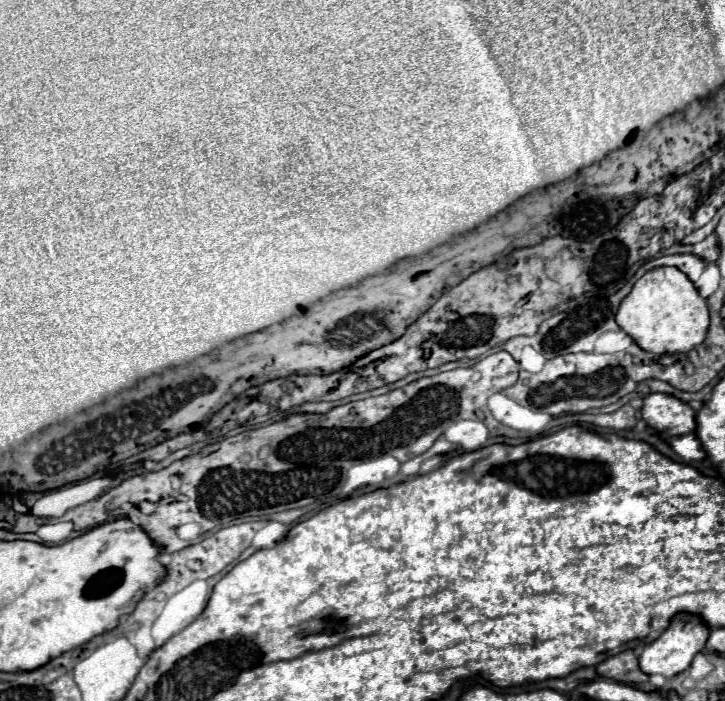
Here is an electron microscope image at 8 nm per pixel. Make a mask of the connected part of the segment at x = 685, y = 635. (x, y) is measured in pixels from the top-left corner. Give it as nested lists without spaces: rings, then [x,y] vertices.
[[[679,614],[673,618],[671,626],[655,642],[647,644],[639,652],[639,668],[649,676],[661,674],[665,678],[673,678],[691,666],[697,652],[701,652],[701,648],[705,648],[707,638],[709,638],[709,628],[705,624],[701,624],[699,618],[689,616],[689,614]]]

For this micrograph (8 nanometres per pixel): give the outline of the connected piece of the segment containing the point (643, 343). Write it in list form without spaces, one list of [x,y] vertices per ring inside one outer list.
[[[653,268],[649,270],[645,276],[641,276],[633,290],[623,298],[619,310],[617,310],[617,324],[623,332],[627,332],[633,342],[643,348],[645,352],[651,354],[683,354],[683,352],[691,352],[691,348],[697,348],[709,330],[709,310],[707,310],[707,300],[699,296],[697,288],[693,286],[693,282],[677,268]]]

